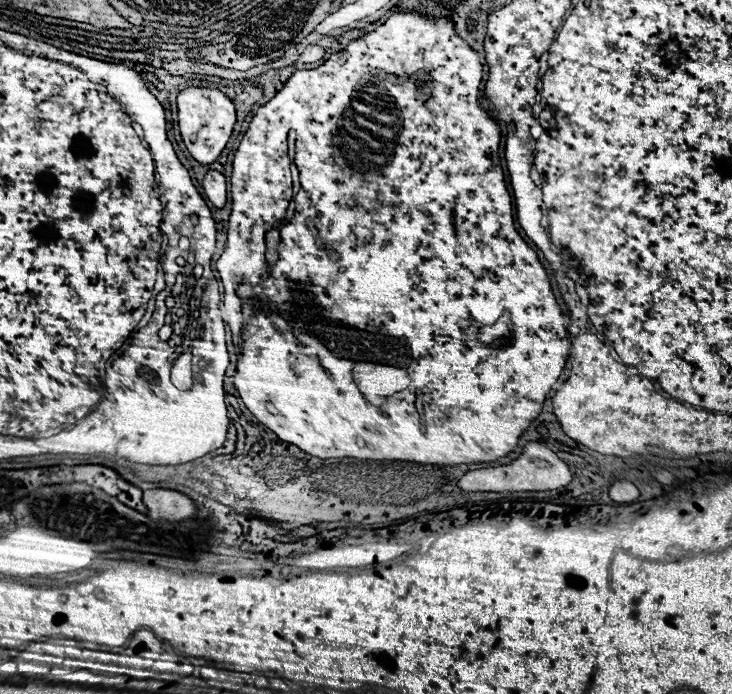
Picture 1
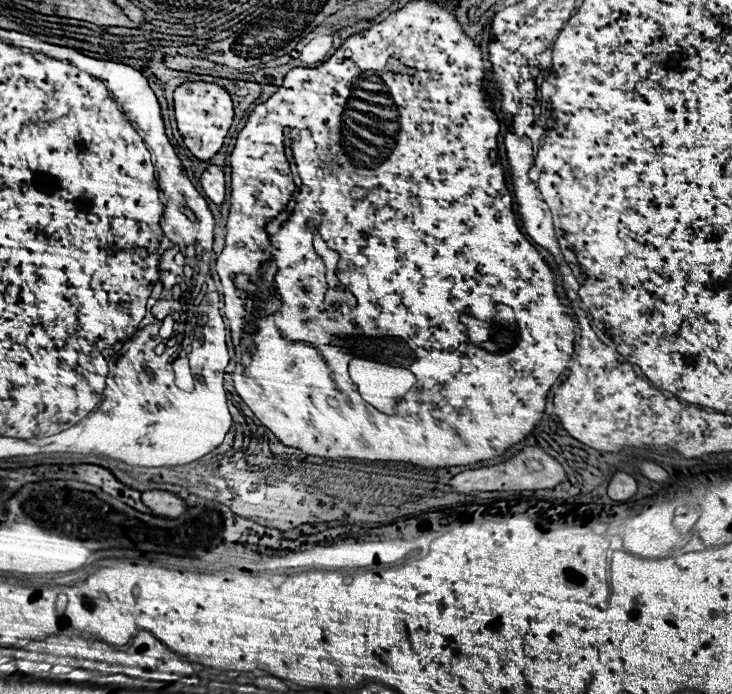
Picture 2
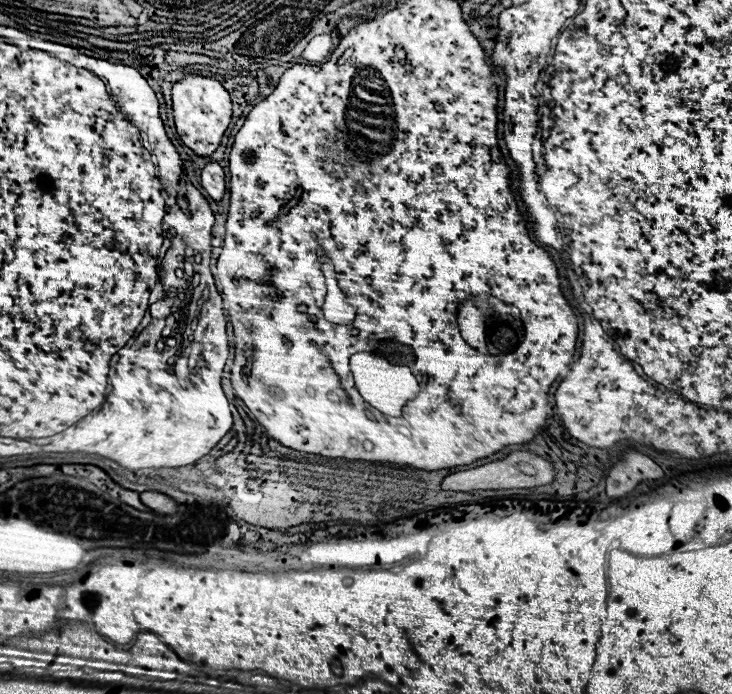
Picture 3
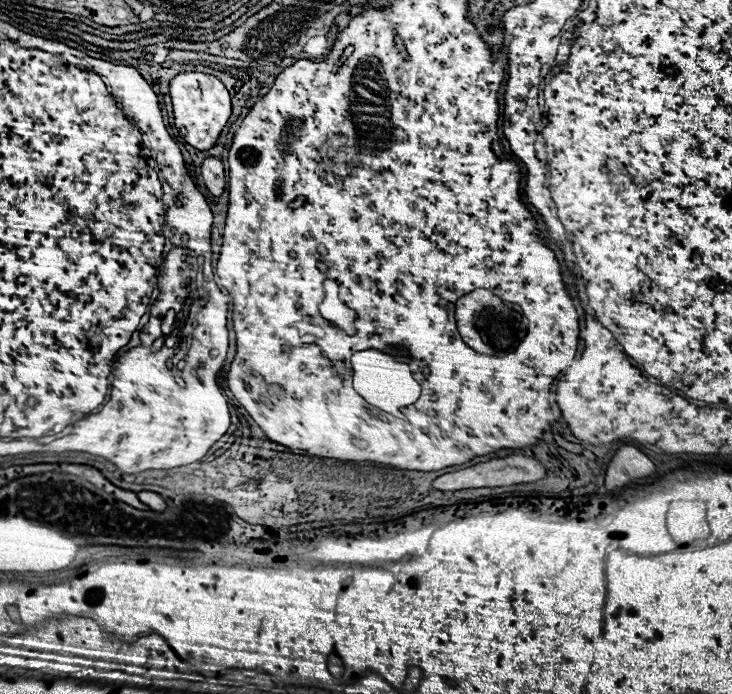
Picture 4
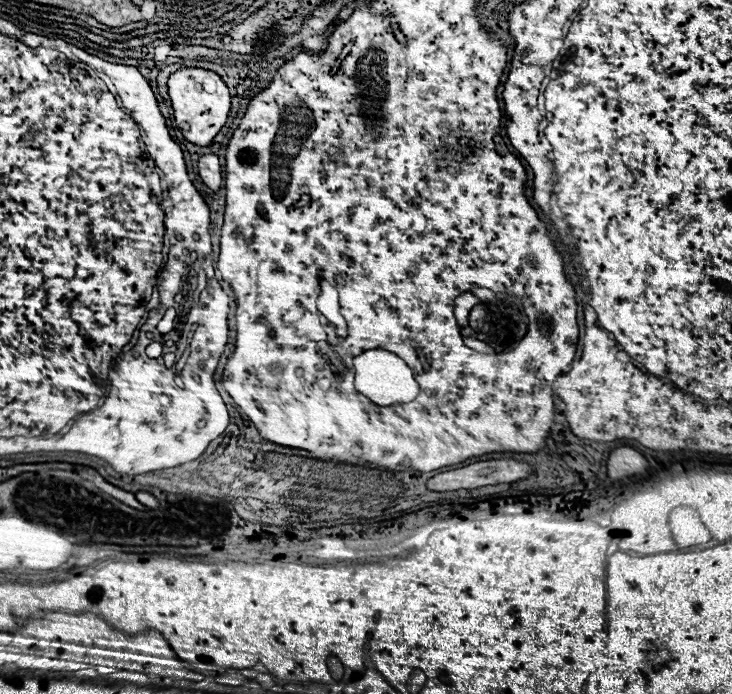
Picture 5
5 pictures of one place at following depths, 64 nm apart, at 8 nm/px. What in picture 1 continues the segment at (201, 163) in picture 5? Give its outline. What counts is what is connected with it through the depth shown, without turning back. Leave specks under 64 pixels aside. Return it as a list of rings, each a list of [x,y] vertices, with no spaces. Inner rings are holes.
[[[208,170],[204,180],[202,180],[202,188],[206,198],[216,206],[222,208],[226,204],[226,178],[222,172],[218,170]]]

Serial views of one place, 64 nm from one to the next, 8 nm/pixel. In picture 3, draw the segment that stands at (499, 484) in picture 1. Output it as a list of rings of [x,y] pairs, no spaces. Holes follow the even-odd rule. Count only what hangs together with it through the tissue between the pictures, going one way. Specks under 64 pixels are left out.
[[[512,452],[504,460],[490,462],[472,470],[462,470],[446,476],[440,482],[442,490],[454,490],[454,492],[472,492],[472,490],[498,490],[498,488],[532,488],[532,486],[544,486],[554,480],[554,468],[544,458],[532,454],[532,452]]]

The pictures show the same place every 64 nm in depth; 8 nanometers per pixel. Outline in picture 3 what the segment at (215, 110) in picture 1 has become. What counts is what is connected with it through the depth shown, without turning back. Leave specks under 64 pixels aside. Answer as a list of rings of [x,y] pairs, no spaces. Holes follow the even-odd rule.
[[[188,74],[172,86],[172,102],[176,130],[182,142],[198,156],[210,156],[220,146],[220,140],[232,118],[232,102],[226,88],[214,78]]]

